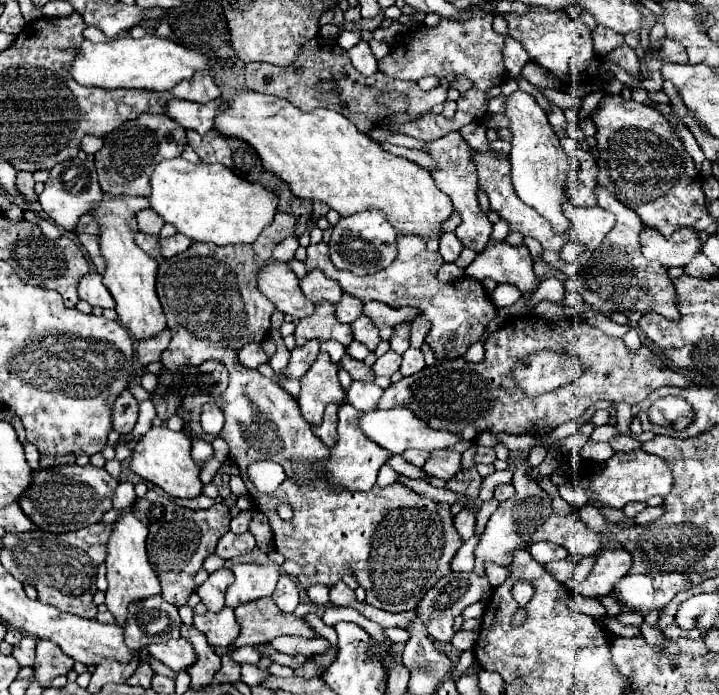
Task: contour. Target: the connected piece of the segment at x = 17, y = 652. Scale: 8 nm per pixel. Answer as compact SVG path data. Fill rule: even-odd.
M26 635L22 637L22 641L14 647L12 657L24 667L24 665L34 665L34 647L36 647L36 639Z

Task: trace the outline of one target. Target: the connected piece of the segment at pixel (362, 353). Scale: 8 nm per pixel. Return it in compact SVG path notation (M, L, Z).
M352 341L350 343L350 347L346 349L348 351L348 355L350 357L354 357L354 359L358 359L358 361L362 361L370 351L368 351L368 347L364 345L364 343L360 343L360 341Z

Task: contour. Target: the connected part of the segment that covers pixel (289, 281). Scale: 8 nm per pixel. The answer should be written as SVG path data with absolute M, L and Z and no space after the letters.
M270 261L258 275L260 291L276 305L278 311L300 321L314 313L314 303L300 289L300 279L286 263Z

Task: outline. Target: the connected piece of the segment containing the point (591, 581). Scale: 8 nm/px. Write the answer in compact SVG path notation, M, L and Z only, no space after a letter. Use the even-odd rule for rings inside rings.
M602 549L596 555L594 569L578 587L580 595L586 597L604 597L610 595L614 583L630 571L632 555L626 549Z

